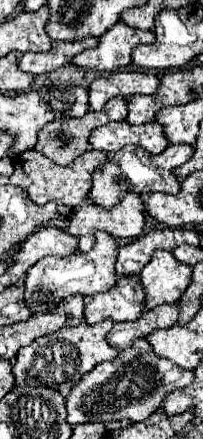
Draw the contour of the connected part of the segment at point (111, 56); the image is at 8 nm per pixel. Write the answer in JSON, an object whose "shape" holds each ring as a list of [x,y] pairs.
{"shape":[[[116,22],[106,34],[98,38],[98,46],[84,50],[72,58],[74,66],[94,70],[94,72],[112,72],[120,66],[130,64],[130,54],[138,44],[150,44],[154,32],[130,28],[124,22]]]}

